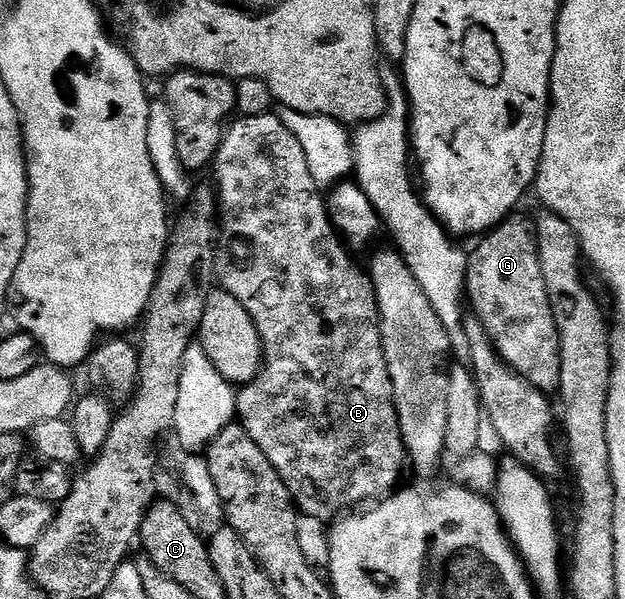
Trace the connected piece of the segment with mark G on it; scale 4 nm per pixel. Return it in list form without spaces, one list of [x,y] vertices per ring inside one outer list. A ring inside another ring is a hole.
[[[518,215],[503,220],[477,241],[478,249],[469,253],[464,292],[469,307],[470,304],[474,307],[473,315],[486,327],[486,334],[498,355],[528,382],[550,394],[558,388],[562,373],[558,323],[554,320],[554,308],[546,288],[536,232],[530,229],[524,217]]]

